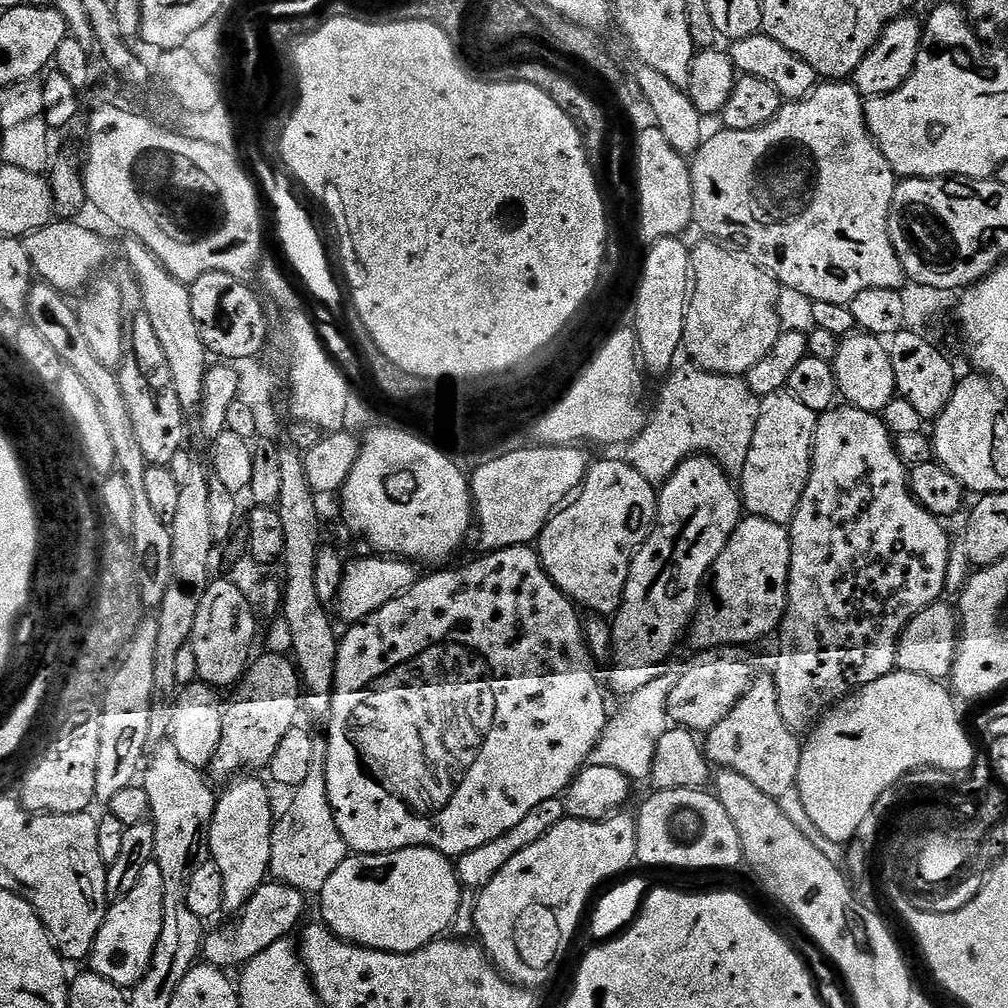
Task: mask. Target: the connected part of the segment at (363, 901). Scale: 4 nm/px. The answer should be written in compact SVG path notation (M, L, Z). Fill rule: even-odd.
M403 848L380 856L349 854L342 866L326 878L326 886L318 894L319 919L339 940L347 940L349 944L379 952L411 954L447 933L444 931L460 912L460 892L462 885L453 861L432 848Z

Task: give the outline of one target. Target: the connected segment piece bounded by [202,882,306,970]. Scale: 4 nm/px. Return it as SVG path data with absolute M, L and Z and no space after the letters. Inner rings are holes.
M265 882L264 885L250 898L250 902L235 917L236 925L232 932L212 932L205 935L202 945L202 956L207 963L221 970L228 968L239 969L262 950L274 946L274 942L285 939L296 927L301 927L300 919L304 916L305 893L291 888L288 884Z

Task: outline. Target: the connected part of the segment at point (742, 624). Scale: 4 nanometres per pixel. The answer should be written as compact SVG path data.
M745 515L741 519L740 524L732 532L732 537L726 542L726 546L722 550L722 554L716 559L715 564L712 565L710 573L710 585L712 589L705 591L700 597L700 605L696 607L696 613L692 616L690 625L690 637L700 650L707 650L726 645L743 645L746 640L756 640L759 636L764 636L767 632L775 633L780 627L780 622L784 618L784 611L788 605L788 575L790 574L790 550L792 549L792 538L789 529L783 523L778 521L767 520L766 517Z

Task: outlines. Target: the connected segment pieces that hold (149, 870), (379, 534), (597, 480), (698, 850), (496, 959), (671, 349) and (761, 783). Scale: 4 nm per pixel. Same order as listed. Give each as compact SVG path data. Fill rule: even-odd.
M151 859L146 862L146 866L142 866L142 874L138 874L138 886L134 886L130 894L126 894L109 907L102 922L102 930L98 930L98 938L92 947L91 971L125 990L135 988L152 967L152 955L158 946L158 938L162 938L163 925L162 870L158 870L155 859Z
M373 432L368 438L368 444L360 440L360 453L358 454L354 466L350 470L350 474L346 478L342 489L342 497L344 496L344 504L342 500L342 516L348 519L348 524L356 532L361 532L370 543L373 549L379 550L384 554L391 554L396 558L407 558L413 562L421 562L432 564L435 560L444 560L447 556L452 556L464 544L464 539L468 536L468 531L474 528L474 505L472 502L472 489L470 480L467 475L460 473L460 468L447 456L447 451L441 450L435 443L428 443L421 439L413 440L410 436L400 435L399 432Z
M616 458L597 459L589 467L580 487L552 513L538 537L540 561L544 564L548 577L566 593L569 600L580 606L593 604L596 607L593 609L596 610L604 610L600 608L607 604L615 605L623 597L632 557L652 531L656 518L658 492L653 481L642 478L642 474L638 474L638 470L634 470L627 459L612 459Z
M679 788L678 790L656 790L653 796L639 806L643 817L640 824L640 856L652 863L685 865L725 865L736 870L744 860L744 847L740 844L738 830L726 814L726 806L711 791L702 788Z
M613 814L602 820L573 820L565 818L558 826L554 826L534 846L526 846L496 877L479 889L476 900L476 932L480 935L487 957L493 965L513 985L523 986L528 990L536 990L556 972L556 967L565 962L569 949L577 939L576 931L586 916L586 909L593 899L594 893L605 882L610 880L610 873L616 868L624 868L628 860L632 860L634 845L634 825L630 823L630 815Z
M664 236L656 245L655 252L650 252L643 287L640 289L639 329L640 340L644 344L644 354L659 374L669 371L677 363L676 351L681 351L684 342L684 319L688 313L690 295L690 248L683 244L683 239Z
M757 675L726 716L707 729L706 736L709 761L716 766L732 768L743 777L750 778L750 782L754 782L762 794L784 798L796 788L802 740L796 737L799 735L788 725L786 718L782 718L776 682L771 675Z

